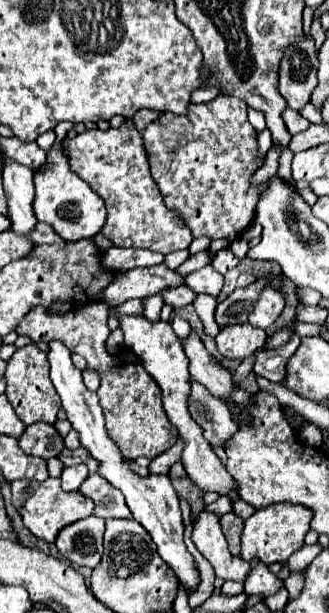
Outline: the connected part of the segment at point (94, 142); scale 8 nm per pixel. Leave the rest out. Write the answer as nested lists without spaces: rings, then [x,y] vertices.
[[[127,119],[119,129],[109,127],[107,131],[83,131],[73,139],[63,139],[63,151],[73,173],[77,173],[89,187],[105,199],[107,221],[101,233],[115,247],[141,247],[157,253],[171,253],[175,249],[187,249],[193,241],[189,227],[181,217],[167,209],[163,195],[149,173],[147,155],[141,143],[141,133]]]

